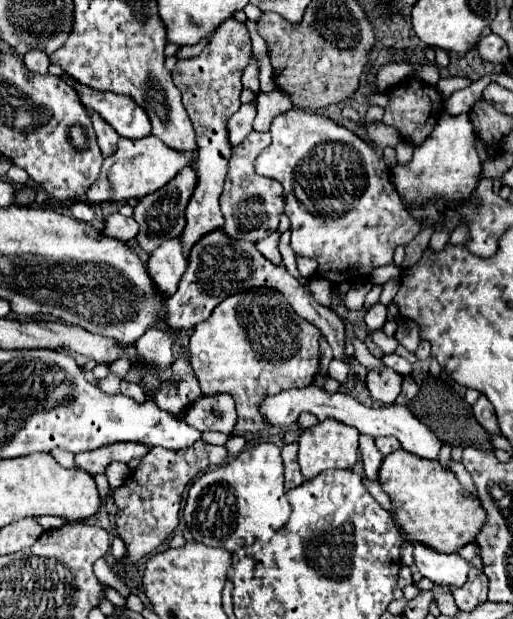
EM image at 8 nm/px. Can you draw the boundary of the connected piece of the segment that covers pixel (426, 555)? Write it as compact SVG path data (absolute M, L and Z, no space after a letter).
M414 544L414 560L420 574L438 586L462 586L468 580L470 564L458 554L436 554L424 544Z

